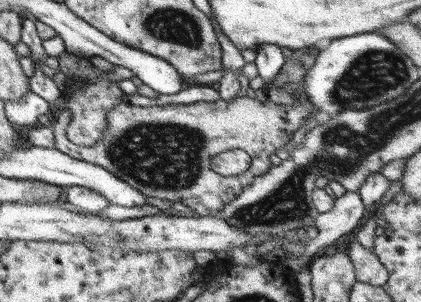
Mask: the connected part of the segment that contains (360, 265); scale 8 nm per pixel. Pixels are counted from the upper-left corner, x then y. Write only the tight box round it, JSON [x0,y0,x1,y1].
[347,240,388,286]

